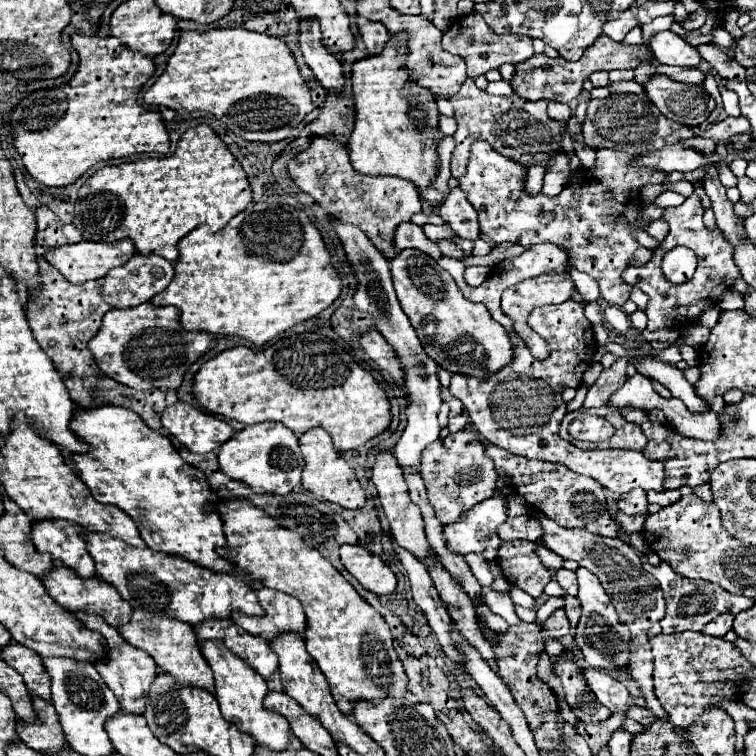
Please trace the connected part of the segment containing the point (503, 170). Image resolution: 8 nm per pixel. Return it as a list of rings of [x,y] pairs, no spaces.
[[[475,141],[471,147],[471,159],[467,173],[459,181],[459,187],[465,191],[467,199],[479,215],[481,233],[493,239],[495,243],[519,243],[531,247],[537,243],[555,243],[565,249],[569,261],[579,269],[591,275],[601,289],[601,297],[615,307],[623,307],[631,295],[631,285],[623,283],[623,271],[627,267],[645,265],[653,251],[641,247],[631,233],[635,229],[645,229],[647,223],[637,225],[639,189],[645,183],[665,183],[665,173],[657,169],[637,169],[631,167],[631,161],[641,153],[625,153],[615,149],[597,149],[597,163],[593,169],[581,169],[577,179],[561,191],[557,197],[545,195],[527,195],[523,183],[527,171],[495,153],[485,141]]]

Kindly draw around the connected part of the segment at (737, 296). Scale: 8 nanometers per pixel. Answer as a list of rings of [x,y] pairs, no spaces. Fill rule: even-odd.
[[[727,289],[721,297],[719,297],[719,303],[717,303],[719,309],[743,309],[745,307],[745,299],[739,291],[735,289]]]

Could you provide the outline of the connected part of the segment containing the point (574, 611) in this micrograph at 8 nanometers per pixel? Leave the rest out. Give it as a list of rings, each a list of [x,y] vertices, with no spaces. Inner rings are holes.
[[[563,595],[563,601],[565,601],[565,613],[567,613],[567,617],[569,617],[569,621],[571,623],[571,635],[574,637],[576,632],[575,628],[577,626],[577,621],[579,621],[579,617],[581,617],[581,605],[579,605],[579,601],[577,601],[577,597],[571,597],[571,595]]]

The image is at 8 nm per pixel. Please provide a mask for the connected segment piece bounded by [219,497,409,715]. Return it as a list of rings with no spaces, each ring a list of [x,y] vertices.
[[[239,497],[221,501],[219,513],[227,535],[227,547],[221,547],[219,555],[253,579],[261,579],[265,587],[293,595],[303,605],[309,625],[305,631],[307,651],[325,673],[343,715],[351,715],[357,701],[381,703],[387,697],[405,697],[409,679],[393,649],[389,625],[319,551]]]

